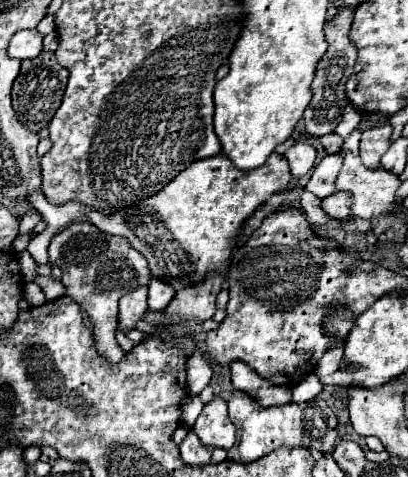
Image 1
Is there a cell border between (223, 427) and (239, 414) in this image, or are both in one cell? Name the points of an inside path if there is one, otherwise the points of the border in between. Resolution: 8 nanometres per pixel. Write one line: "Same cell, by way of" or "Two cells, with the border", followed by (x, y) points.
Two cells, with the border (227, 402), (230, 421), (234, 423), (237, 431), (237, 443), (230, 450), (228, 450)

